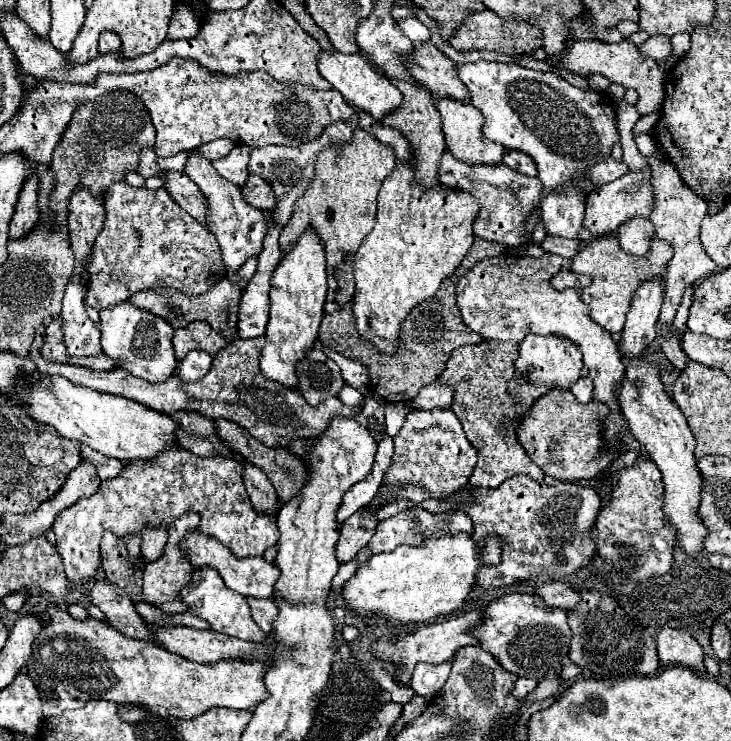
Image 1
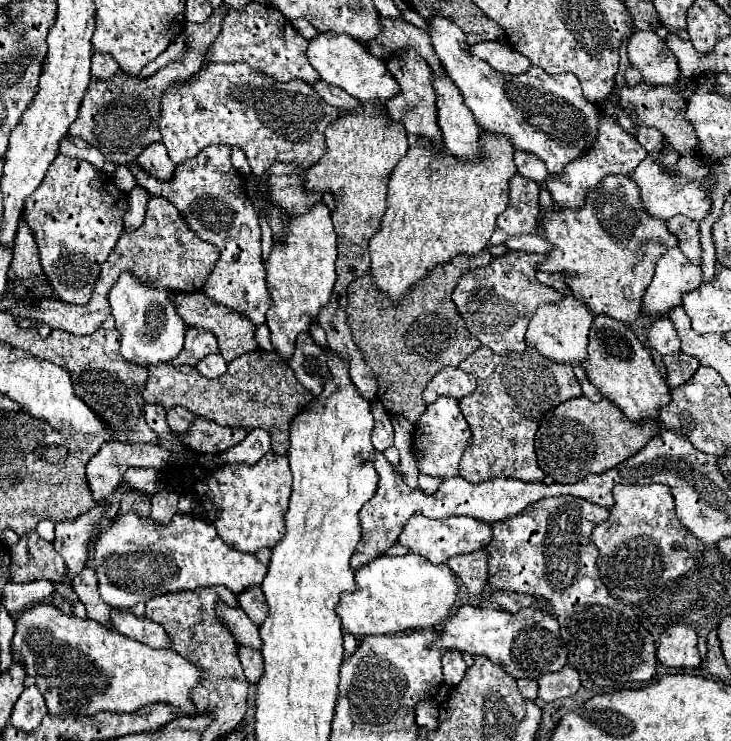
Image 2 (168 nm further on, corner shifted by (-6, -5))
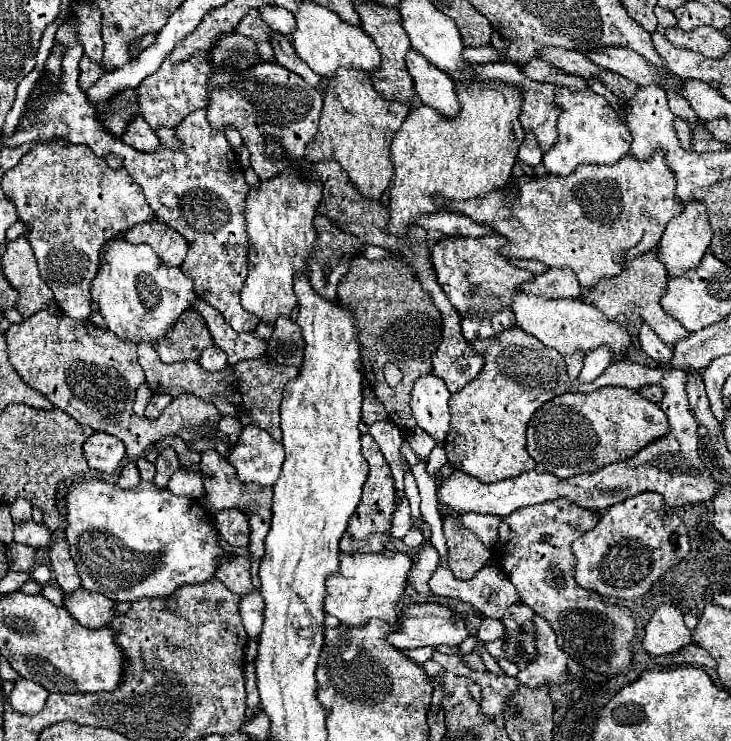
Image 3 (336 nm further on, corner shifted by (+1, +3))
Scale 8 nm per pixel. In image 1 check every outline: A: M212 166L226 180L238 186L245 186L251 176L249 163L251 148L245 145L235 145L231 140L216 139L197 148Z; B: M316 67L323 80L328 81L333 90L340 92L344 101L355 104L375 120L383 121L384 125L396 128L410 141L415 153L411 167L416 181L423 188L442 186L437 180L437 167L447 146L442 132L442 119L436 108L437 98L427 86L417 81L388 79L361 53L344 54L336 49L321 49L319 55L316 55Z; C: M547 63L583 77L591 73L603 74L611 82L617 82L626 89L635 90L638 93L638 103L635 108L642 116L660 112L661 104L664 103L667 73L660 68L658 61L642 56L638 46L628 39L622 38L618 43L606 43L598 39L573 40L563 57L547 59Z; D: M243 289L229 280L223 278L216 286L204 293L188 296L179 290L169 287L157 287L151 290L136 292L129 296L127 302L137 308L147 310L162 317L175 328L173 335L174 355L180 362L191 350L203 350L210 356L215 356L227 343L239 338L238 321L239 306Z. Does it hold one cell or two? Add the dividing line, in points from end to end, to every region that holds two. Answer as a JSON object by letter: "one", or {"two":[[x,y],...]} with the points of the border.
{"A":{"two":[[235,145],[226,155],[211,161]]},"B":{"two":[[391,79],[401,92],[402,99],[399,105],[390,111],[383,120]]},"C":"one","D":{"two":[[175,329],[186,325],[190,321],[204,320],[227,342]]}}

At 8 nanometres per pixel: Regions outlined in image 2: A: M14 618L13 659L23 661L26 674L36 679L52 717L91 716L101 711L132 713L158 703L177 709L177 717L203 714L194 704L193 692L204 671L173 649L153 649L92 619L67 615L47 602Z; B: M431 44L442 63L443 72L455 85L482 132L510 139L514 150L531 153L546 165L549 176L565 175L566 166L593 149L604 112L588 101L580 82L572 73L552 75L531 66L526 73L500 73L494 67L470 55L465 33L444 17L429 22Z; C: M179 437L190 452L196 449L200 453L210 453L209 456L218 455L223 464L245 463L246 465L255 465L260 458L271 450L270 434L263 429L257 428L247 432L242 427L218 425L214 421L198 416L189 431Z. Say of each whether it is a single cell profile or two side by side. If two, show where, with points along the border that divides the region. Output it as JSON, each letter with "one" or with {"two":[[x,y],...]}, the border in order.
{"A":"one","B":"one","C":{"two":[[247,432],[239,442],[217,454]]}}

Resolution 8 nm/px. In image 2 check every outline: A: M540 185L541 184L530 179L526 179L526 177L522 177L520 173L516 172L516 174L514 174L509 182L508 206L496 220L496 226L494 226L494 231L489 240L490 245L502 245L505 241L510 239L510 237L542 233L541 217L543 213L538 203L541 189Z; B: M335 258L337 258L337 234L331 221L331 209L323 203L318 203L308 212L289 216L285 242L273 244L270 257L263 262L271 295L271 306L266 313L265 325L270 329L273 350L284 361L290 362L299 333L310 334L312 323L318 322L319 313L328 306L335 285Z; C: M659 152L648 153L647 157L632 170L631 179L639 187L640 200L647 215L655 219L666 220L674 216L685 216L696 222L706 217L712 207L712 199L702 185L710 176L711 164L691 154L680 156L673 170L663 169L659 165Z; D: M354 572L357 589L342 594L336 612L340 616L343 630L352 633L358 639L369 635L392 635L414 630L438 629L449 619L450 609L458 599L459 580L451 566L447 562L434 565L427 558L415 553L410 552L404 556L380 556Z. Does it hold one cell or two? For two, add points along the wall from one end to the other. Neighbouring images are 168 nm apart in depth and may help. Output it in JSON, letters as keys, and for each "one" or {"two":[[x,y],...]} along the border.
{"A":"one","B":"one","C":"one","D":"one"}

